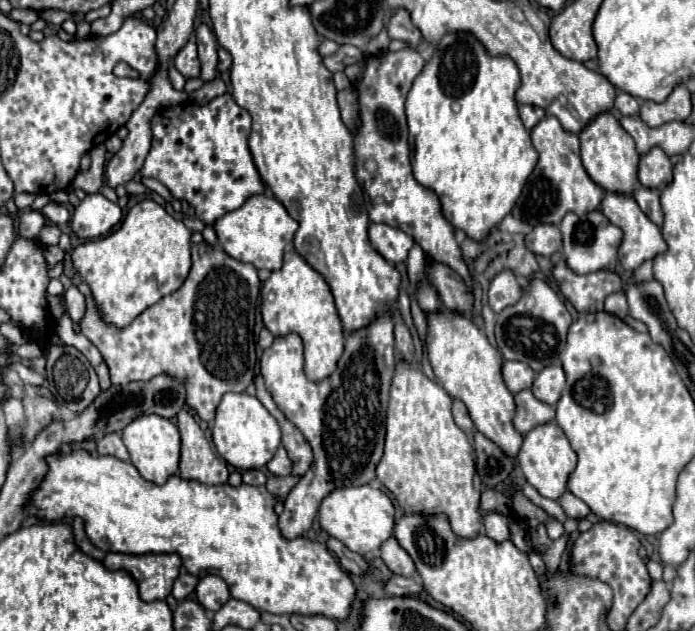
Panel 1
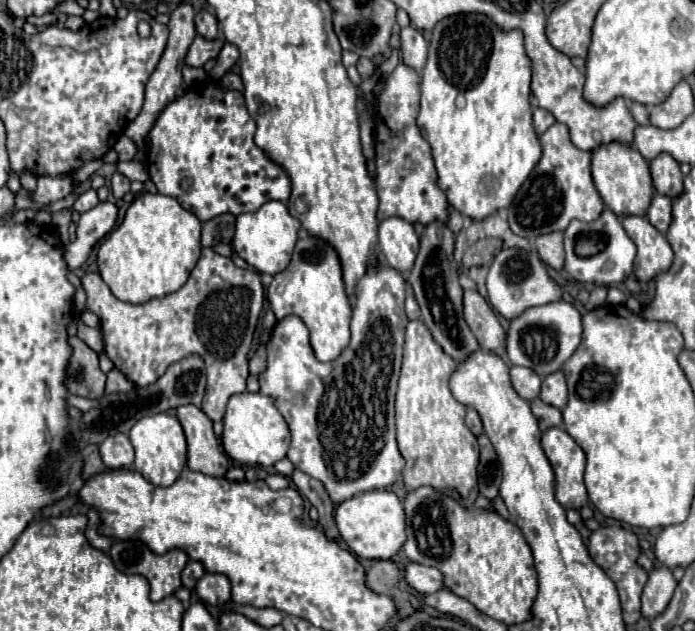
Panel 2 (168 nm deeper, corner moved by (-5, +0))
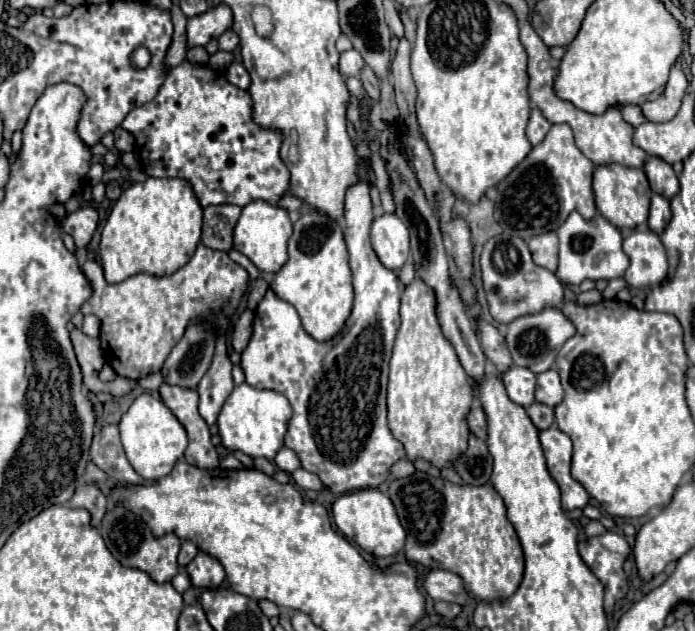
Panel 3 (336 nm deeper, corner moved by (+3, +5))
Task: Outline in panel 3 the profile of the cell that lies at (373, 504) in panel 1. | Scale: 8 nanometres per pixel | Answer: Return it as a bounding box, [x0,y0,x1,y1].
[332,488,406,556]

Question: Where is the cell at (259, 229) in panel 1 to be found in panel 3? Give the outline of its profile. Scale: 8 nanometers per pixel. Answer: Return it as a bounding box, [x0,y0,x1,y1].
[234,200,292,274]

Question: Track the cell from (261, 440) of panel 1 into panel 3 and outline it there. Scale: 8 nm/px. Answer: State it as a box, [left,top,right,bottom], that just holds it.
[218,384,292,460]

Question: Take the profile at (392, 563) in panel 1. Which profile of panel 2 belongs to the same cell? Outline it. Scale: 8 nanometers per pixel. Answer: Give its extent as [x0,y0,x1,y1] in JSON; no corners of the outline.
[404,563,442,593]

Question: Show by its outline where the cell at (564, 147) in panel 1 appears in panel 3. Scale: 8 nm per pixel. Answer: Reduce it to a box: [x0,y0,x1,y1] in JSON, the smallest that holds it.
[496,124,596,240]

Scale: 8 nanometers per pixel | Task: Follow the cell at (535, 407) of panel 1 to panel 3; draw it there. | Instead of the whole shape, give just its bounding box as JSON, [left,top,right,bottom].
[526,404,554,430]

